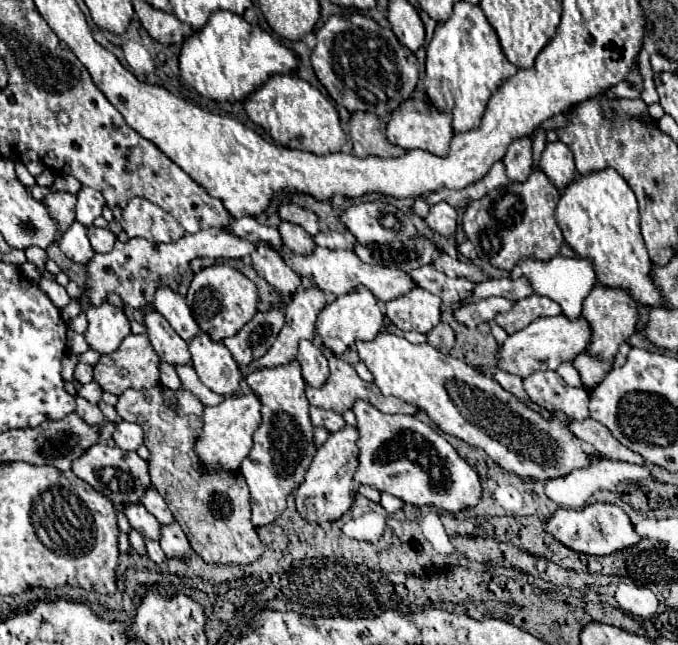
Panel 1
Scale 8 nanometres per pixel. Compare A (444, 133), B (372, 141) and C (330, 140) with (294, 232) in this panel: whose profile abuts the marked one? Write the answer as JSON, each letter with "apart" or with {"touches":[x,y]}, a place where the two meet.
{"A":"apart","B":"apart","C":"apart"}

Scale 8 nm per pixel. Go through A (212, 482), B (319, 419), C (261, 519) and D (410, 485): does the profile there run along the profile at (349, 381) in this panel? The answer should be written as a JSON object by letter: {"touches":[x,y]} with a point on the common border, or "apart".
{"A":"apart","B":{"touches":[327,408]},"C":{"touches":[305,395]},"D":{"touches":[360,398]}}

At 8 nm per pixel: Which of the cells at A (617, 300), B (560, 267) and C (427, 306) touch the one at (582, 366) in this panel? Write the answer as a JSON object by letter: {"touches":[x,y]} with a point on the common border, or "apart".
{"A":{"touches":[598,357]},"B":"apart","C":"apart"}

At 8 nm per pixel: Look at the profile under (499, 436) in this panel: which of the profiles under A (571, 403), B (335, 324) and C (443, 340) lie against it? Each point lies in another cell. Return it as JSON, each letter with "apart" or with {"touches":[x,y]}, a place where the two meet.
{"A":{"touches":[562,413]},"B":{"touches":[371,339]},"C":{"touches":[437,349]}}

